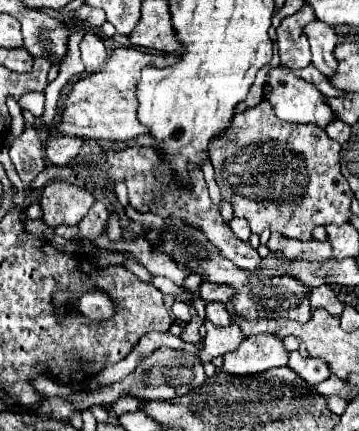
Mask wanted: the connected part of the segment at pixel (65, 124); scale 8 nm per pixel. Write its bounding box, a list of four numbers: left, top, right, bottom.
[56,48,146,142]

